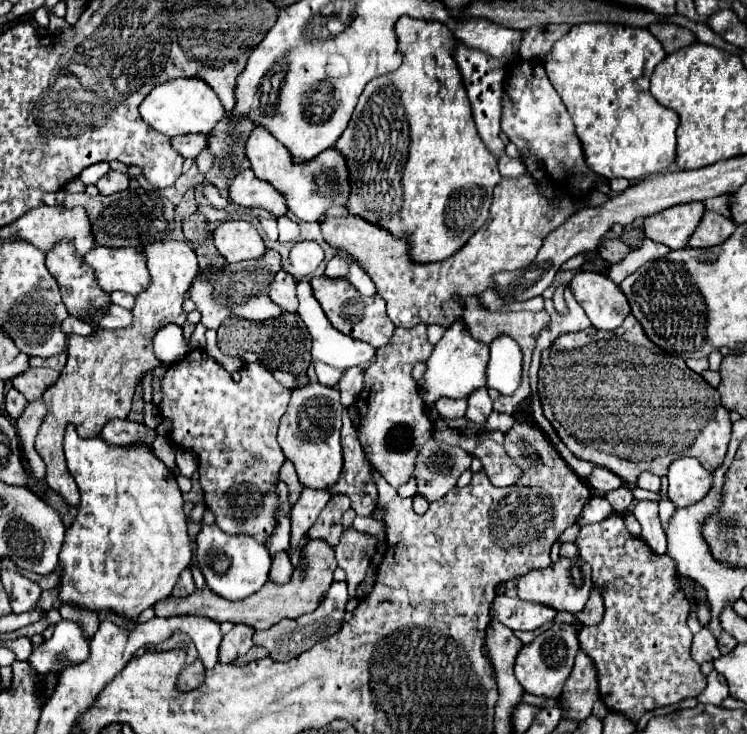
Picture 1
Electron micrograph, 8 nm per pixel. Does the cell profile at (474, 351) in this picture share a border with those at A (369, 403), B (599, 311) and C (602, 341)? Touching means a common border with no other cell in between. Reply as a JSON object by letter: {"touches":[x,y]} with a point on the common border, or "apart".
{"A":{"touches":[419,394]},"B":"apart","C":"apart"}

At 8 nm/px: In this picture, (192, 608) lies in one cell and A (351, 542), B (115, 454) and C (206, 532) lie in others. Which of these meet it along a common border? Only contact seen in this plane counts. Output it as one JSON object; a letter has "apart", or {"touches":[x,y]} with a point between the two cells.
{"A":{"touches":[335,557]},"B":{"touches":[161,599]},"C":{"touches":[235,599]}}

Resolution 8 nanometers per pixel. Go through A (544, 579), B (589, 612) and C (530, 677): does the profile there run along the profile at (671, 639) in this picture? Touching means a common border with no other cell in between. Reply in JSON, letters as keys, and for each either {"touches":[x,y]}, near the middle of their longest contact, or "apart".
{"A":{"touches":[590,569]},"B":{"touches":[603,608]},"C":{"touches":[578,640]}}

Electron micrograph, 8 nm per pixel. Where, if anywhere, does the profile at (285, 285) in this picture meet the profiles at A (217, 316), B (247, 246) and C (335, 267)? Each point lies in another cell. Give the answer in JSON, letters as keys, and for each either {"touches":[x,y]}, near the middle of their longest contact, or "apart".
{"A":{"touches":[268,290]},"B":"apart","C":"apart"}

